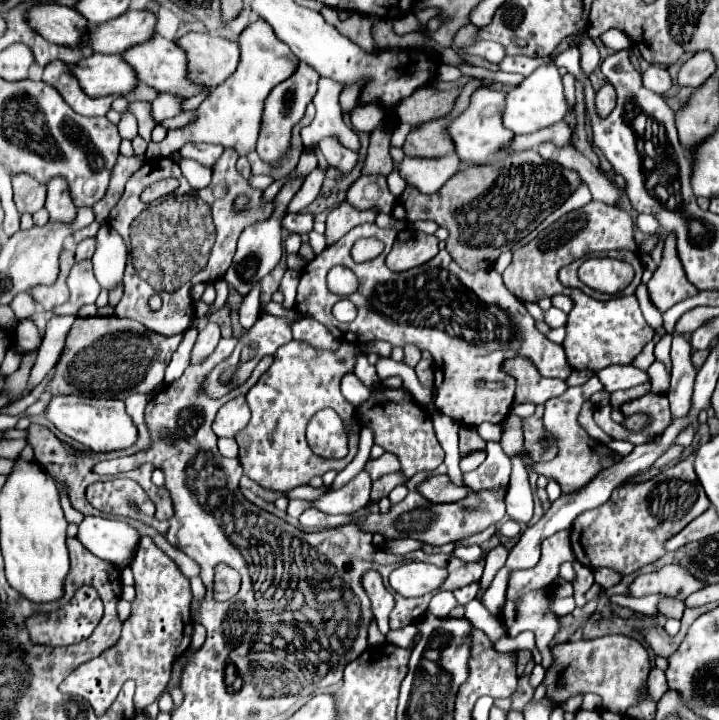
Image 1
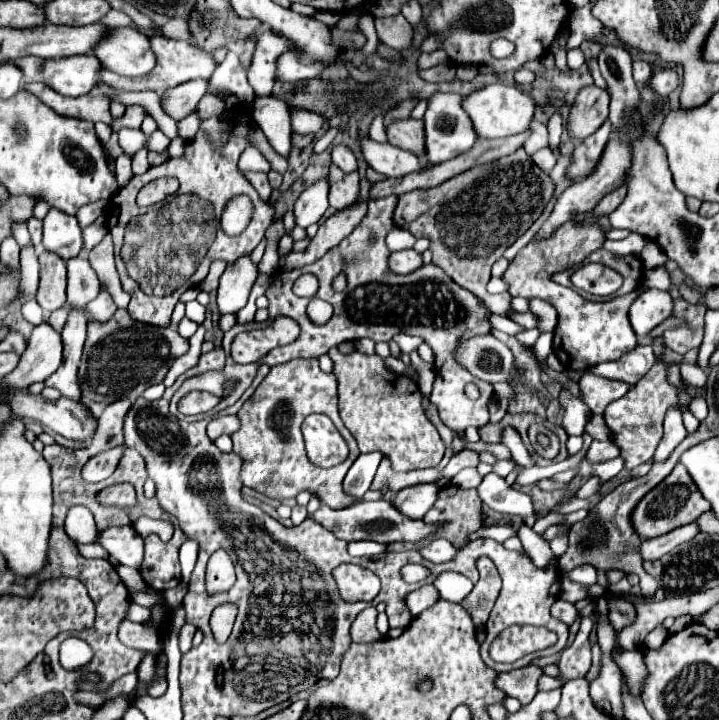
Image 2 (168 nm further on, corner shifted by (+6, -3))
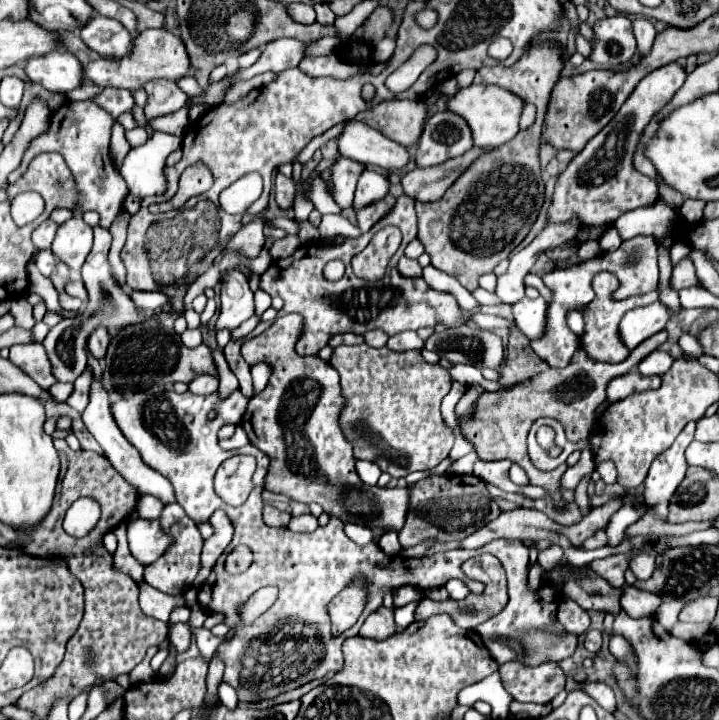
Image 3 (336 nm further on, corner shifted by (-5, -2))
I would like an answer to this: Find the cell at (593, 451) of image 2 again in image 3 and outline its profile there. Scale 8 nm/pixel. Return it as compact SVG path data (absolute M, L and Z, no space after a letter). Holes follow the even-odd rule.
M609 461L599 463L599 465L597 465L597 473L601 475L601 479L603 479L605 483L615 483L615 479L617 479L617 471L615 471L615 467L613 467Z

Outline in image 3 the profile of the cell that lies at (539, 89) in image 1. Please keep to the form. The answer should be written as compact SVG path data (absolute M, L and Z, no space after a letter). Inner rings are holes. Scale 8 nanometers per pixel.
M471 85L467 89L457 91L453 99L447 103L447 109L459 113L469 123L473 131L473 143L483 149L487 147L495 149L511 141L511 137L519 133L519 119L521 119L523 107L525 107L523 99L519 99L515 93L497 85Z

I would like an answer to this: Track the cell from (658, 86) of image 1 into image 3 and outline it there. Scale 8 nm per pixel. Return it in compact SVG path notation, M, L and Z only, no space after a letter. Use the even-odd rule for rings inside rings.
M639 17L639 19L633 21L633 31L635 31L635 39L637 39L639 59L643 59L643 57L649 53L653 41L655 41L655 35L657 35L657 33L655 33L655 27L651 25L651 21Z

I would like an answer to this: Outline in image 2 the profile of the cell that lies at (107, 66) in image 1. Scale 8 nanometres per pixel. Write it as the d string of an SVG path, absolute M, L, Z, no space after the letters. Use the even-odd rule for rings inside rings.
M94 54L66 56L56 60L44 60L40 66L40 80L62 96L82 96L82 94L88 94L98 84L98 78L96 78L98 70L100 70L100 62L94 58Z

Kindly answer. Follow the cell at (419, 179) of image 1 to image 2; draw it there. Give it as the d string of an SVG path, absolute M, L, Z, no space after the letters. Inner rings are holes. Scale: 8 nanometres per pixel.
M364 136L358 140L360 144L360 152L366 160L366 164L370 168L374 168L376 172L382 172L384 176L404 176L416 170L424 170L428 164L422 162L418 156L412 156L410 152L396 148L388 142L380 144L374 142L372 138Z

